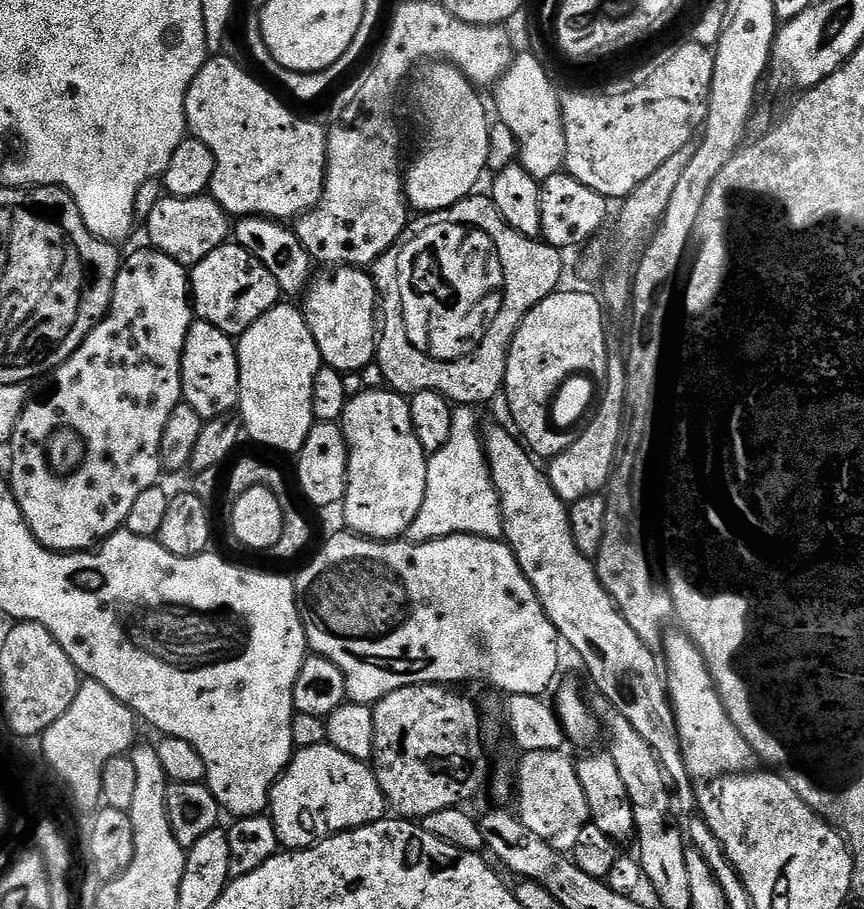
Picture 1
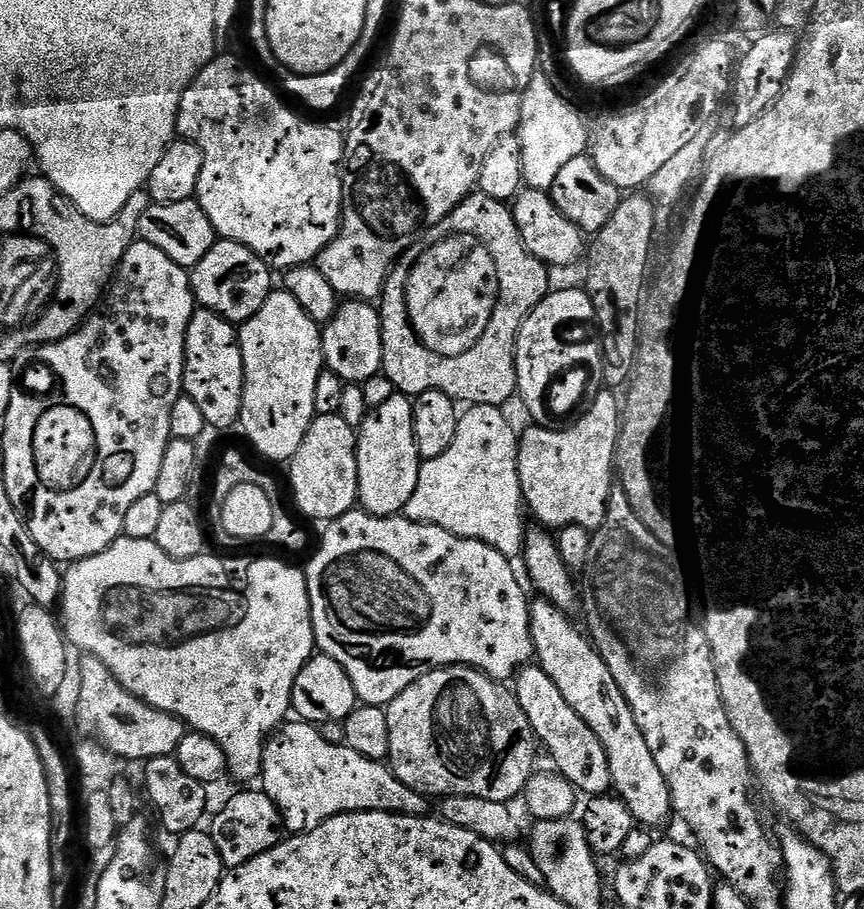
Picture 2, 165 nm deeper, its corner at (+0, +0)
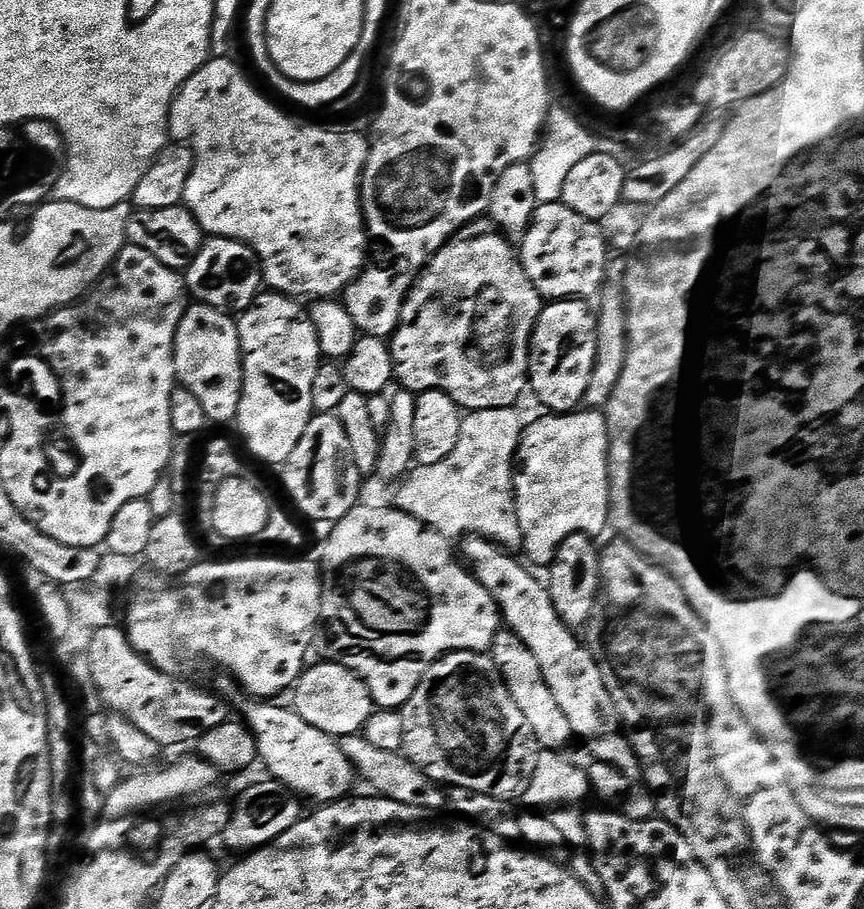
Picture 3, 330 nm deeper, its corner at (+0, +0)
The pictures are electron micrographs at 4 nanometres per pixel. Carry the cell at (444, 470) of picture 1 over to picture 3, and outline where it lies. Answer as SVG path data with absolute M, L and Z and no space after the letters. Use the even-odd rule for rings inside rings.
M511 407L468 412L462 422L462 434L458 434L458 446L454 446L454 451L442 458L442 462L434 462L434 466L413 467L395 489L395 507L418 518L418 522L422 522L427 528L433 528L435 532L441 532L443 536L484 536L505 550L519 549L524 539L522 526L518 526L516 491L512 489L512 477L516 451L526 424L525 421L520 421L516 411L515 407Z

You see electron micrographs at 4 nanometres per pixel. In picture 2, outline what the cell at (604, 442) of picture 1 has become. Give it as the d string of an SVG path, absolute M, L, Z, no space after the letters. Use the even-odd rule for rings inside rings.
M602 388L598 391L592 404L590 402L587 405L590 416L580 417L573 428L531 426L519 433L520 494L527 511L536 515L535 523L545 529L595 530L607 518L608 496L614 483L616 438L620 436L622 412L619 397L611 389Z

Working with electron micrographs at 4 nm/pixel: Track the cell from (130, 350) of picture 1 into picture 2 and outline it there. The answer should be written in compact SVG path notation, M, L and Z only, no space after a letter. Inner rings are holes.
M137 239L136 243L126 250L122 262L116 268L116 275L106 289L102 303L93 311L92 315L80 325L76 331L66 338L57 340L54 344L42 344L35 349L34 355L40 364L44 364L46 371L52 375L52 388L56 392L48 392L44 384L36 388L33 396L28 396L21 402L20 408L13 406L8 415L3 417L4 424L4 457L6 492L10 496L14 510L17 511L25 524L26 530L45 553L55 562L75 562L85 560L102 550L106 550L119 540L126 522L126 510L138 498L151 496L155 493L158 482L158 470L162 470L162 458L166 454L170 434L170 410L174 410L174 402L184 392L184 347L186 346L186 330L190 326L190 318L197 311L198 305L192 295L192 282L189 269L178 266L158 246L150 246L150 242Z

